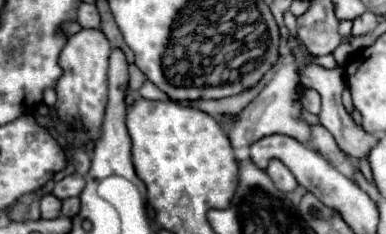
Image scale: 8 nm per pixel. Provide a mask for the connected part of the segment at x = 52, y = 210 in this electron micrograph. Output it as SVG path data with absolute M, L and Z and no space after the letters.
M46 194L40 200L40 218L58 218L60 216L60 206L62 206L62 202L56 196Z

